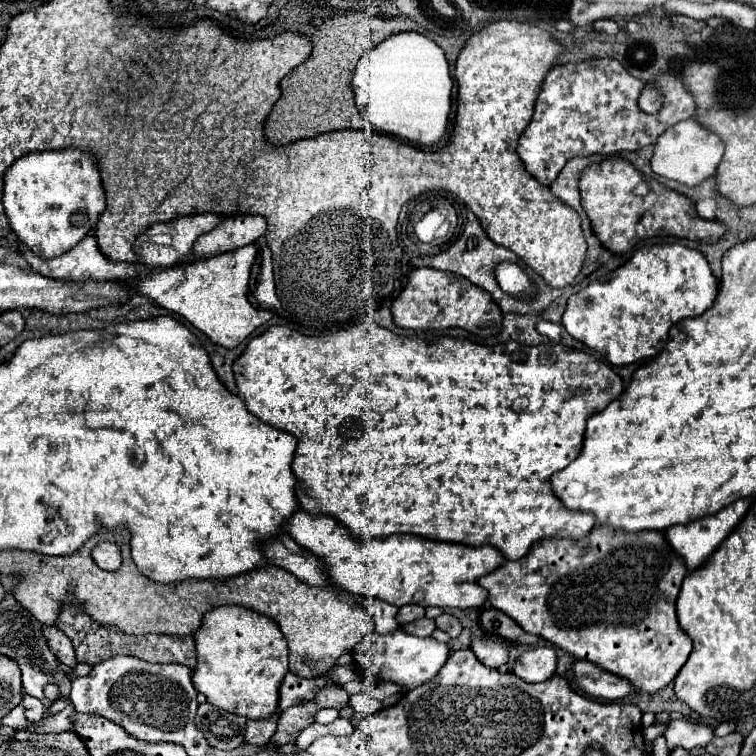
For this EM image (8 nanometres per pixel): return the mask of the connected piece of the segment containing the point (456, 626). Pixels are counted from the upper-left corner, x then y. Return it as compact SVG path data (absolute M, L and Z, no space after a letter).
M442 614L442 616L438 616L434 622L436 622L436 628L444 630L446 634L450 634L450 638L456 638L456 636L462 632L460 620L458 620L456 616L452 616L452 614Z

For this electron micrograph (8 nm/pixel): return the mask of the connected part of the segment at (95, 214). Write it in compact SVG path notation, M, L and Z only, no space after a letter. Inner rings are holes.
M80 148L32 152L14 162L4 178L4 210L12 230L36 256L50 260L74 248L98 224L106 194L98 162Z

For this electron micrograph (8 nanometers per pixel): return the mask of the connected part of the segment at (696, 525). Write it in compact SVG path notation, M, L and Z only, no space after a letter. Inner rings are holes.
M738 500L718 514L700 518L698 522L690 522L690 526L672 526L666 530L666 538L670 546L686 560L688 570L702 566L710 554L724 542L724 538L734 530L736 522L746 514L750 500Z

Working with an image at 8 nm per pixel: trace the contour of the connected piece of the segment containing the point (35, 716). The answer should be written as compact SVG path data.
M24 694L24 698L22 698L22 706L24 706L24 714L30 722L38 722L46 712L46 706L38 698L28 696L28 694Z

